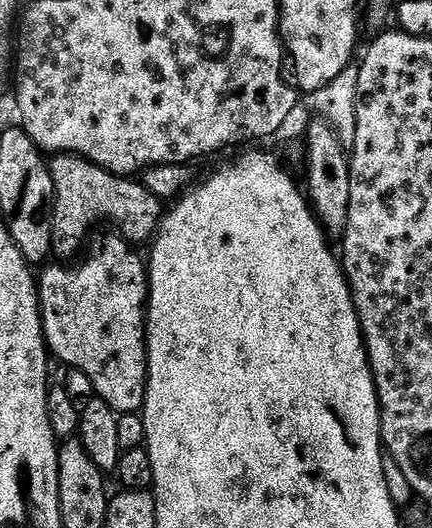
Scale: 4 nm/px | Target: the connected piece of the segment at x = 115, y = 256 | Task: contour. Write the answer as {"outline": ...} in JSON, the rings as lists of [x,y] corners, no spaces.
{"outline":[[[121,236],[106,238],[79,266],[70,266],[74,264],[58,264],[62,266],[47,265],[45,267],[47,270],[44,271],[43,274],[40,274],[40,277],[37,279],[38,307],[42,310],[42,334],[46,337],[46,345],[49,353],[53,355],[55,359],[58,357],[65,365],[64,367],[84,372],[84,375],[88,376],[89,380],[91,380],[95,395],[103,398],[115,412],[122,414],[128,414],[140,408],[138,400],[132,400],[132,410],[130,409],[130,404],[124,400],[126,394],[134,394],[134,396],[138,398],[138,384],[136,384],[136,388],[132,388],[132,390],[130,390],[130,386],[124,390],[124,368],[126,368],[126,374],[130,374],[128,370],[132,370],[132,368],[146,368],[146,314],[144,311],[148,306],[148,266],[144,261],[143,255],[141,258],[140,255],[134,254],[133,249],[135,250],[135,247]]]}

